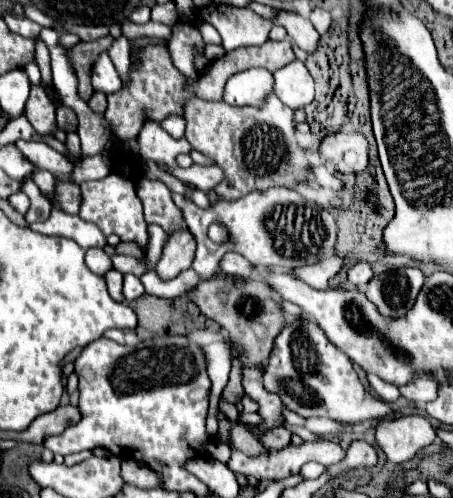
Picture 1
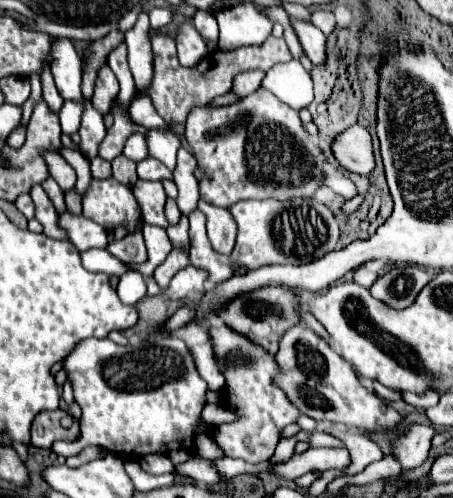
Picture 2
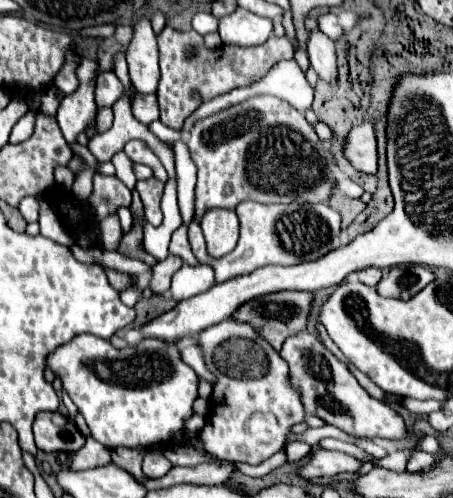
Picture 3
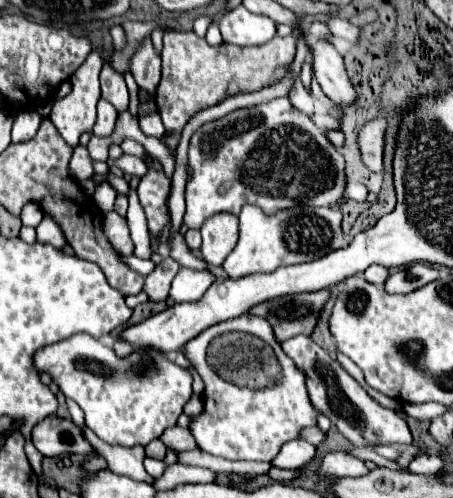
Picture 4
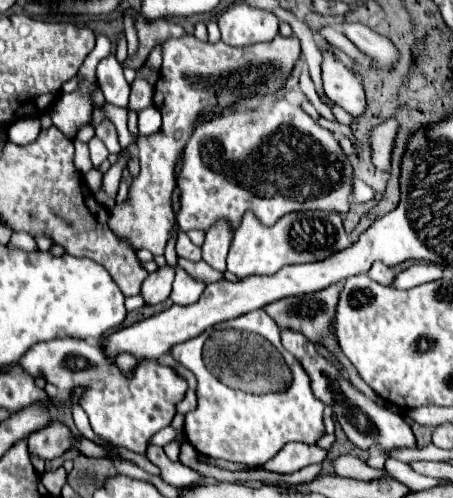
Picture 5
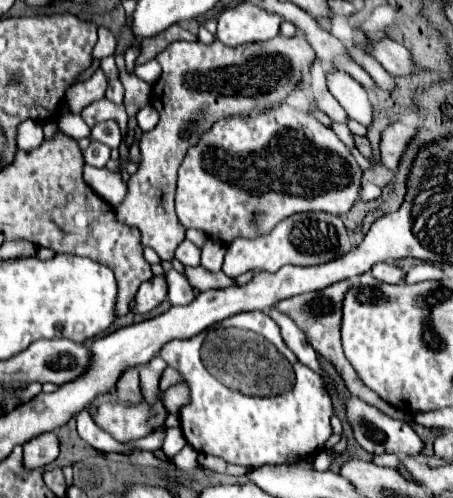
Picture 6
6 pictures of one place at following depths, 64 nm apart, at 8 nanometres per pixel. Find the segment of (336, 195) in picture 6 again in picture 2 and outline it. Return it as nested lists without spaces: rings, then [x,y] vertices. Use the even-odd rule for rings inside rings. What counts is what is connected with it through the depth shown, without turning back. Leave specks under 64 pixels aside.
[[[258,90],[238,104],[222,106],[222,108],[194,108],[186,120],[186,140],[198,160],[204,178],[200,180],[200,200],[230,208],[240,200],[266,200],[274,198],[280,202],[294,198],[312,198],[318,186],[324,180],[324,162],[326,156],[322,150],[310,140],[300,114],[288,104],[280,102],[274,94],[266,90]]]

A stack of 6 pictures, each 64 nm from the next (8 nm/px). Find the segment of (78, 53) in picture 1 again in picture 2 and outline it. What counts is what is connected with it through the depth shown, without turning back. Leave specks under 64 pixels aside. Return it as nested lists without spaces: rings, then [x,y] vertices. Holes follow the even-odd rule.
[[[118,26],[112,28],[112,32],[96,42],[92,42],[92,46],[88,48],[88,56],[86,56],[86,72],[82,74],[82,94],[90,100],[92,96],[92,88],[98,76],[98,70],[108,62],[108,54],[120,46],[124,42],[124,32],[118,30]]]

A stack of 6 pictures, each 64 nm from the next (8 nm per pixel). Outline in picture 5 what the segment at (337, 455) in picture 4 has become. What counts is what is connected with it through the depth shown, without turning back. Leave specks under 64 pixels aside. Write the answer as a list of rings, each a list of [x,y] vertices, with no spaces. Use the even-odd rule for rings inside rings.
[[[340,456],[340,458],[334,462],[334,468],[336,468],[336,474],[338,474],[338,476],[346,476],[346,478],[354,478],[354,480],[362,480],[362,482],[384,480],[384,478],[390,476],[390,472],[370,468],[364,460],[354,458],[354,456]]]

